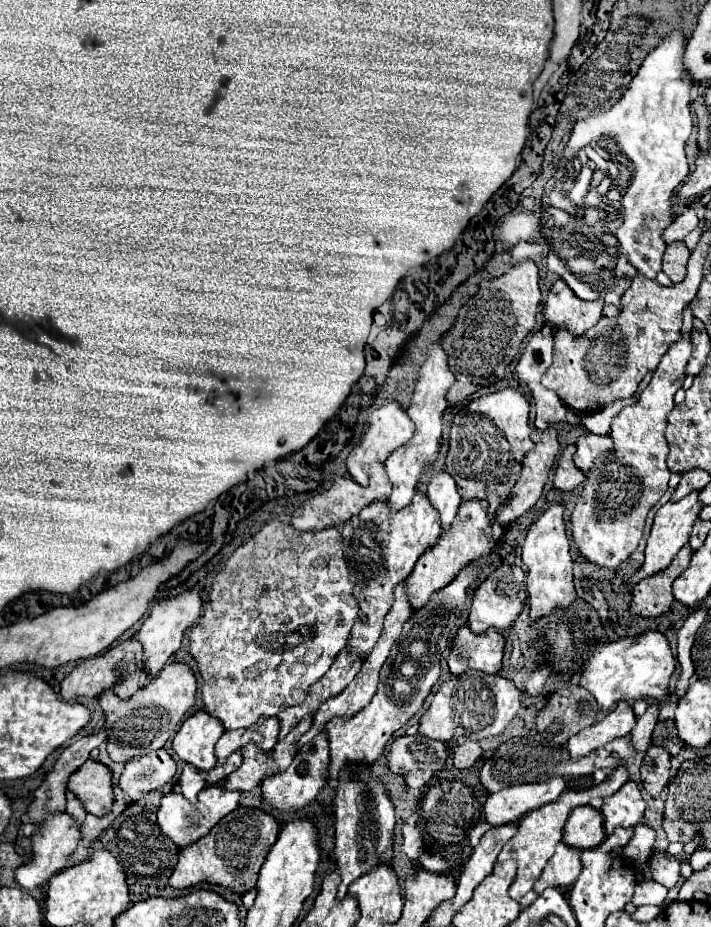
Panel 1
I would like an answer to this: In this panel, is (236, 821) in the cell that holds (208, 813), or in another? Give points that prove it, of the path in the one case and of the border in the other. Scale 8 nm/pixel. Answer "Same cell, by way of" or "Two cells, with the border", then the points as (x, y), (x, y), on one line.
Two cells, with the border (180, 849), (186, 848), (203, 838), (203, 836), (206, 836), (227, 814), (240, 807)

